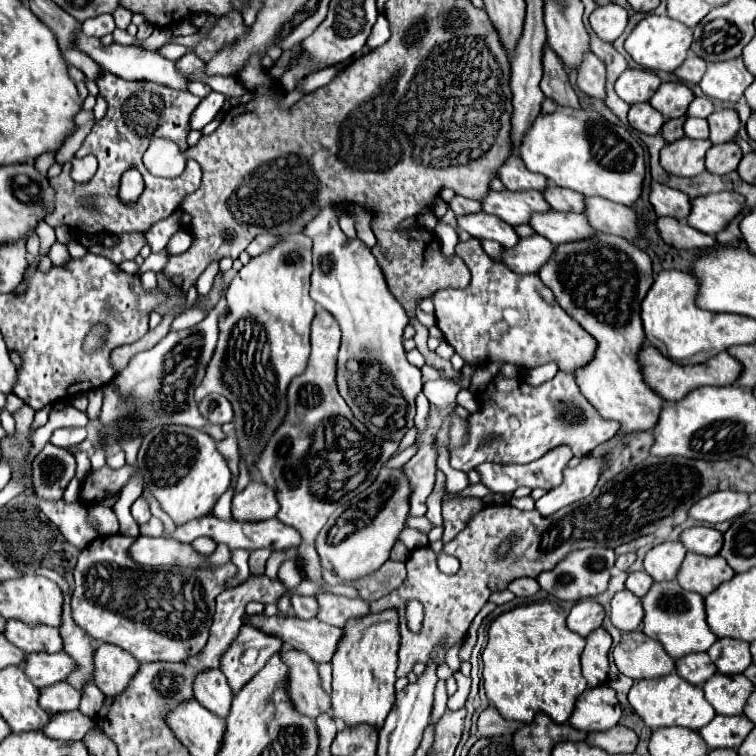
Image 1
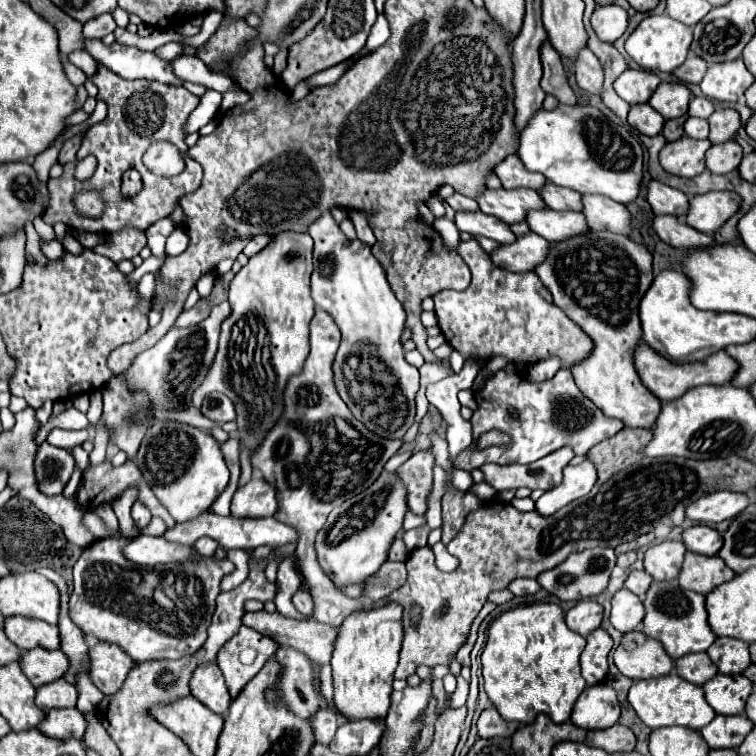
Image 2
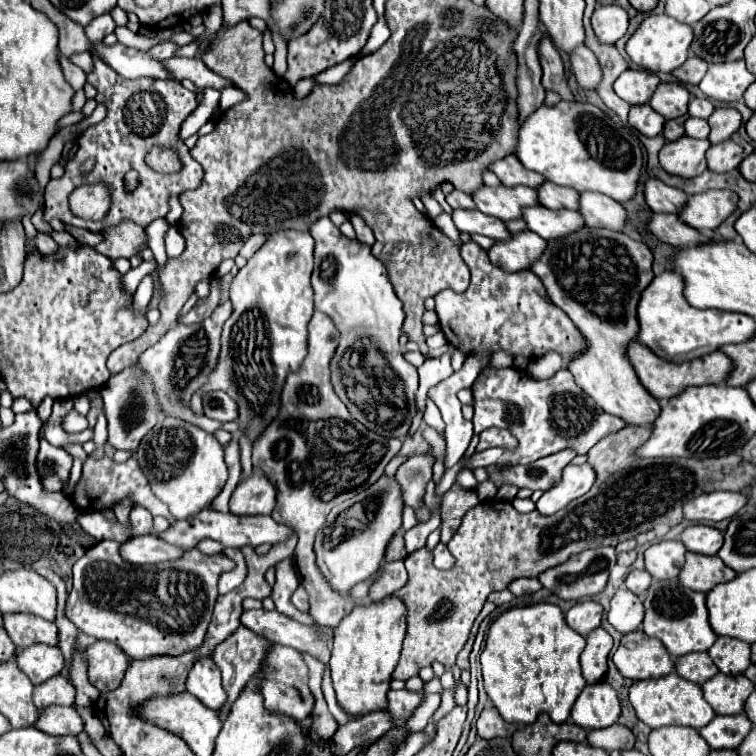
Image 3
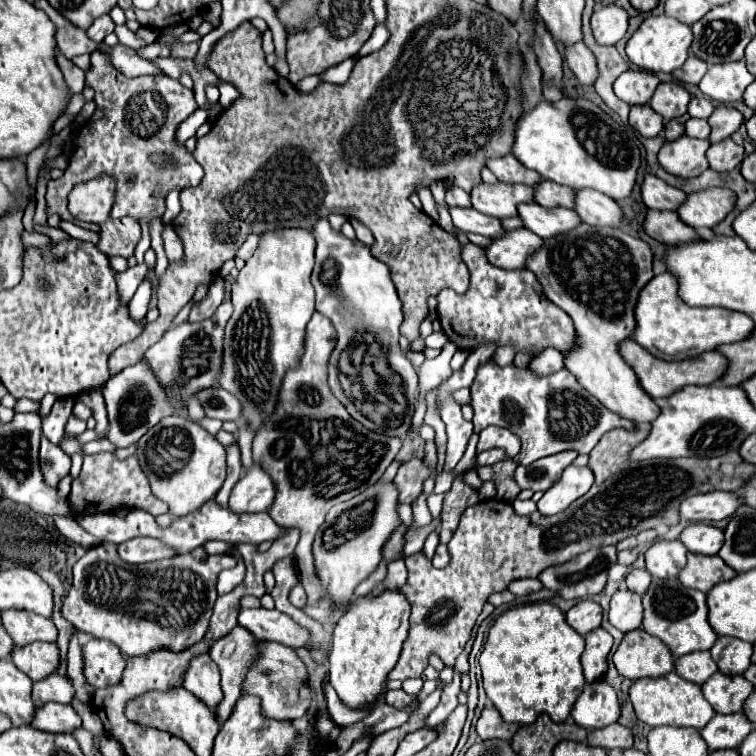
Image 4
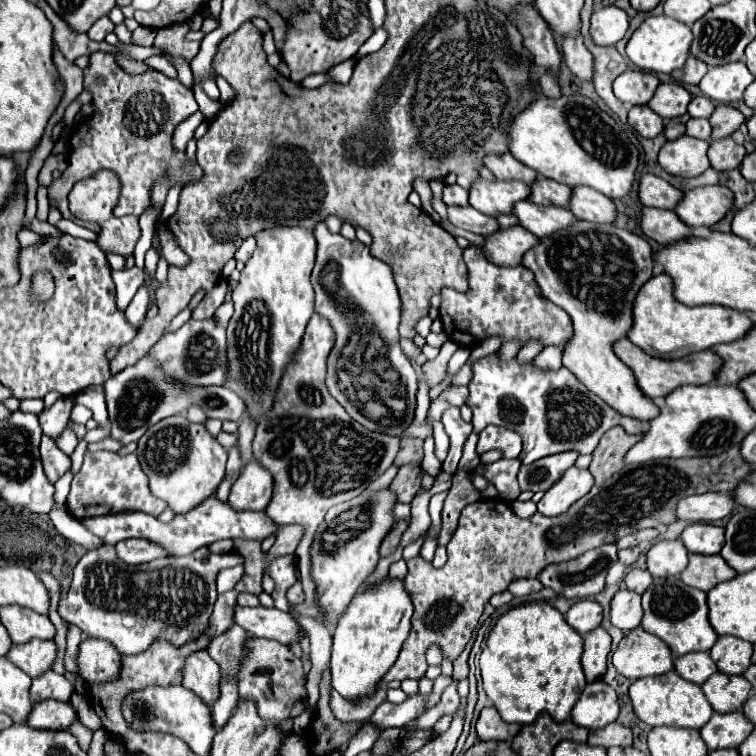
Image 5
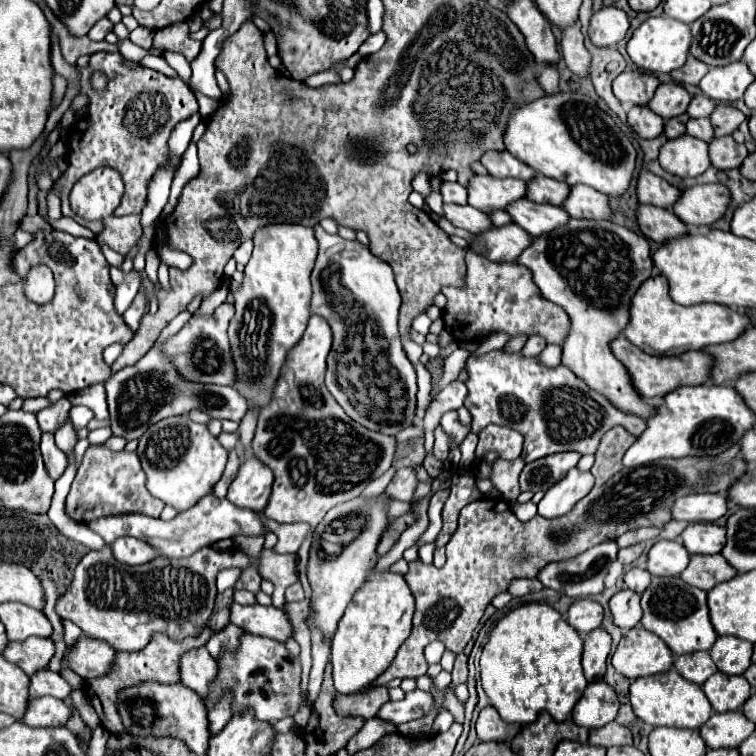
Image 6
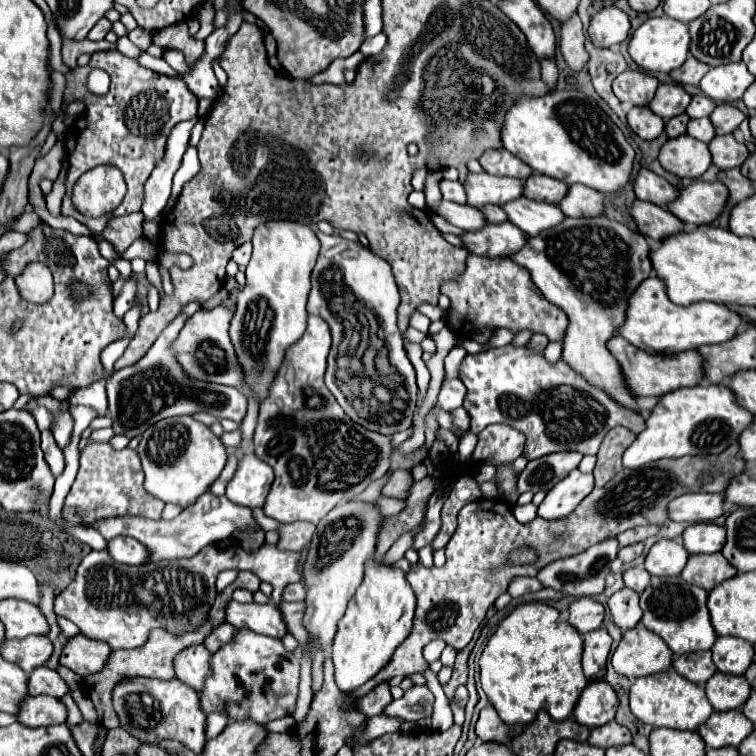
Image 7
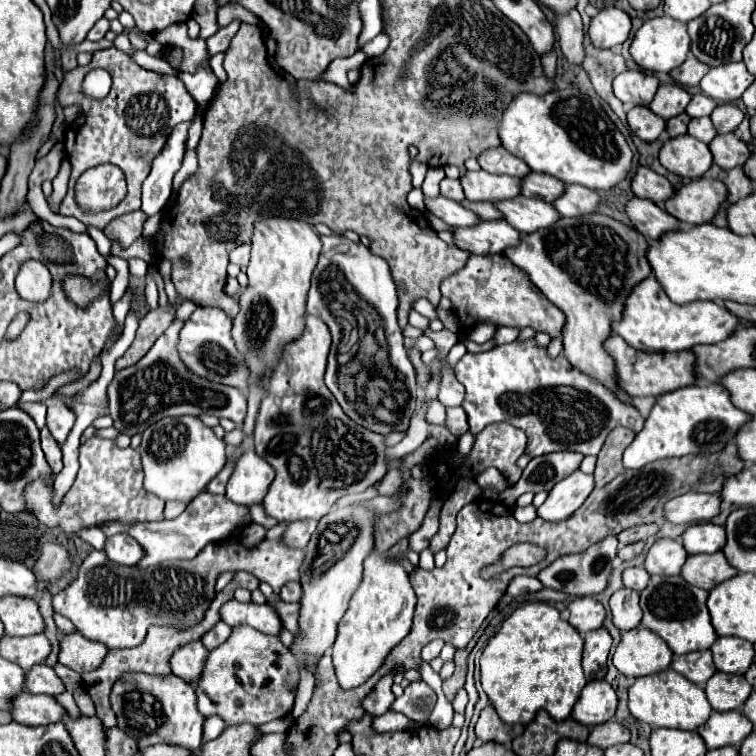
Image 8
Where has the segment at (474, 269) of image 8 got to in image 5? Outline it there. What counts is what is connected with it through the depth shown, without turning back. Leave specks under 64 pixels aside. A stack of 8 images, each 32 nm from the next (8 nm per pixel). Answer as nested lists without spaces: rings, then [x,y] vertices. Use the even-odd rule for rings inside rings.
[[[470,246],[464,250],[464,262],[470,268],[470,278],[468,278],[468,290],[466,292],[456,292],[454,288],[444,288],[442,294],[442,306],[440,306],[440,320],[444,324],[444,332],[458,342],[460,346],[468,344],[478,344],[486,340],[488,336],[502,336],[504,340],[518,338],[528,342],[530,338],[538,338],[544,342],[544,346],[564,346],[568,338],[572,336],[572,322],[570,316],[550,300],[546,300],[534,282],[534,274],[526,266],[496,266],[486,256],[480,252],[480,248]]]

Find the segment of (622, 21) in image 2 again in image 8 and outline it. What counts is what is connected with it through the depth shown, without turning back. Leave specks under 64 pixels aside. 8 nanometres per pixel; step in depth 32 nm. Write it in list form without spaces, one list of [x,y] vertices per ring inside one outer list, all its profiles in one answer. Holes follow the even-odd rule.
[[[608,6],[592,18],[588,36],[594,48],[616,48],[628,40],[630,30],[630,16],[616,6]]]

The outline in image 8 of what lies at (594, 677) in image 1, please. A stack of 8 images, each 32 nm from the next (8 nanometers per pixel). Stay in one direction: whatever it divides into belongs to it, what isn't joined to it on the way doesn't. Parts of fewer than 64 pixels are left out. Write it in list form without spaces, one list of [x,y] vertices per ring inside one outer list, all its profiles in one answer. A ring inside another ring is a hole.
[[[606,628],[592,630],[584,634],[584,658],[582,658],[582,668],[586,672],[588,680],[604,678],[608,672],[608,654],[612,648],[612,636],[608,634]]]

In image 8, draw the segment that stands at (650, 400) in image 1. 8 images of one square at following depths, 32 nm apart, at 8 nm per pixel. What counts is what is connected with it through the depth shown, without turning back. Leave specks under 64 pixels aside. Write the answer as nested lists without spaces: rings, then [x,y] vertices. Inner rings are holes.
[[[600,212],[578,218],[560,218],[550,228],[522,234],[514,248],[506,248],[504,256],[518,266],[540,288],[540,292],[558,306],[566,316],[562,330],[564,354],[572,366],[594,376],[620,398],[614,378],[614,360],[604,352],[602,342],[610,334],[610,322],[620,320],[628,292],[650,276],[650,264],[644,260],[648,244],[644,236]]]

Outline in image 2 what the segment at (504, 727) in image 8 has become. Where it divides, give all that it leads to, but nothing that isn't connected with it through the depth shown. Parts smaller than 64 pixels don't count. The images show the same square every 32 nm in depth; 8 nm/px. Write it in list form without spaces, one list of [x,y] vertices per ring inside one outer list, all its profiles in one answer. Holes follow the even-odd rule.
[[[494,706],[482,710],[478,718],[478,736],[480,738],[492,738],[492,736],[506,736],[508,732],[508,722],[496,712]]]

